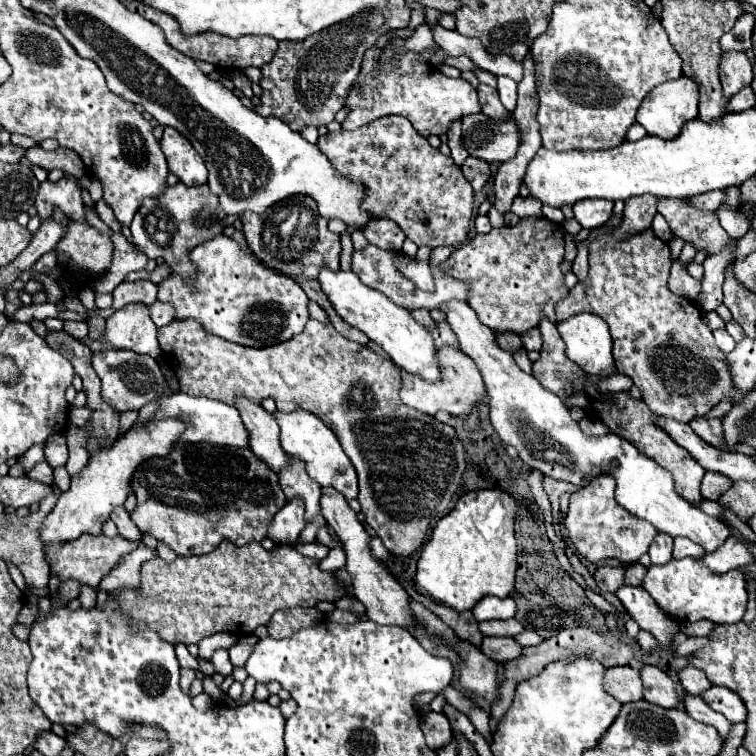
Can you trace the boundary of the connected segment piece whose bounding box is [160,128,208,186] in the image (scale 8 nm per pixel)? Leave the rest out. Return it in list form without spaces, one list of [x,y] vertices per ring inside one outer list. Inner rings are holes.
[[[164,128],[164,136],[160,140],[162,152],[168,162],[168,170],[180,178],[186,186],[200,186],[208,180],[208,170],[204,166],[204,160],[196,150],[192,150],[192,144],[180,136],[174,128]]]

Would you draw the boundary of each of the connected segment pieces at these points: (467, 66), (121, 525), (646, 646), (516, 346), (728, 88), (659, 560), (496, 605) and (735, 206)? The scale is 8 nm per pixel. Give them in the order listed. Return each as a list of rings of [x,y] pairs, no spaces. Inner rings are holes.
[[[450,56],[450,58],[446,58],[446,64],[458,68],[458,70],[470,70],[470,72],[476,70],[474,62],[472,62],[468,56],[458,56],[458,58],[452,58],[452,56]]]
[[[124,506],[116,508],[116,510],[112,512],[110,520],[116,524],[118,534],[120,534],[122,538],[126,538],[126,540],[140,540],[140,538],[142,538],[142,532],[140,532],[138,526],[130,520],[130,516],[128,516],[126,510],[124,510]]]
[[[640,630],[638,635],[636,636],[636,641],[639,646],[645,651],[650,651],[657,645],[654,636],[652,636],[652,634],[646,632],[645,630]]]
[[[502,332],[496,336],[496,344],[502,348],[502,350],[508,350],[508,352],[516,352],[522,348],[522,342],[520,342],[520,336],[514,334],[514,332]]]
[[[728,52],[722,54],[720,62],[720,82],[724,96],[734,96],[744,86],[752,82],[752,64],[744,52]]]
[[[658,532],[648,550],[652,564],[666,564],[672,560],[672,538],[668,534]]]
[[[484,596],[474,608],[472,614],[478,622],[484,620],[506,620],[506,618],[514,618],[516,614],[516,604],[514,600],[508,598],[496,598],[496,596]]]
[[[730,186],[726,188],[726,198],[722,202],[722,210],[740,210],[742,206],[742,198],[740,198],[740,188],[738,186]]]

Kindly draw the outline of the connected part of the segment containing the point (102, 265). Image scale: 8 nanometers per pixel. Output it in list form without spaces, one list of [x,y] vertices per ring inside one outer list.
[[[70,222],[68,234],[58,242],[56,250],[68,254],[80,268],[102,274],[112,262],[112,242],[90,224]]]

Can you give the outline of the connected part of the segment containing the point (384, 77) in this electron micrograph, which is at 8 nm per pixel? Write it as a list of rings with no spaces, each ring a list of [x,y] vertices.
[[[394,38],[392,46],[372,46],[364,52],[360,74],[346,98],[346,108],[350,112],[342,122],[344,130],[356,130],[376,118],[398,114],[408,118],[416,132],[426,138],[430,134],[446,134],[450,122],[480,112],[478,94],[464,78],[444,76],[436,66],[420,60],[416,52],[404,52],[402,46],[404,38]]]

